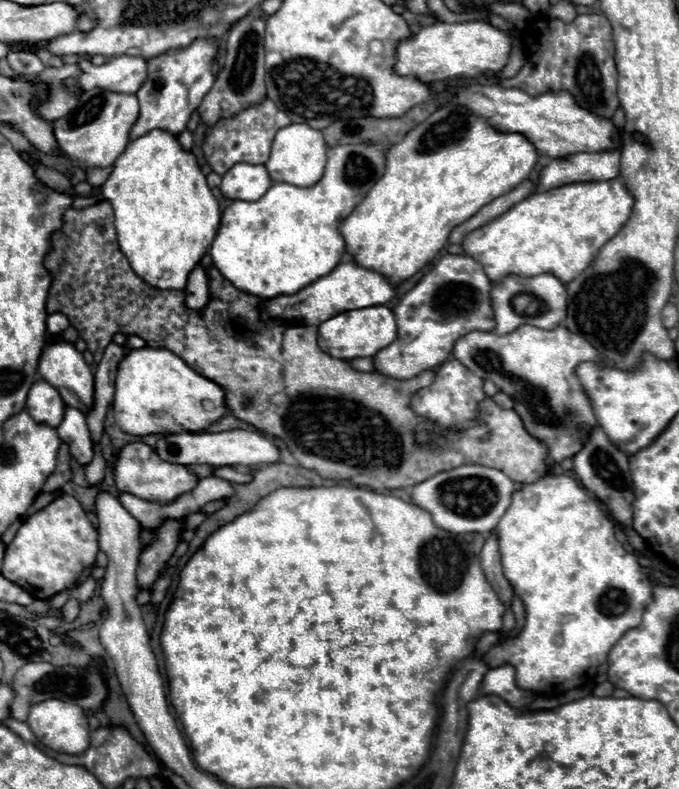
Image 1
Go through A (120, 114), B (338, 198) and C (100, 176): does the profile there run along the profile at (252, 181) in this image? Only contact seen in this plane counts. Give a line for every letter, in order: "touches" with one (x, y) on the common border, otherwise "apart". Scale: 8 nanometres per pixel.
A: apart
B: touches (252, 200)
C: apart

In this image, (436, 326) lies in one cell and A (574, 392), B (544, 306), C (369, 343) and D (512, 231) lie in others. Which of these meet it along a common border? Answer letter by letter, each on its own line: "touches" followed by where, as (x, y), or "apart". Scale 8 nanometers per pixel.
A: touches (466, 334)
B: touches (491, 306)
C: touches (395, 337)
D: touches (479, 264)

